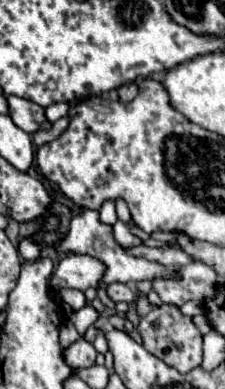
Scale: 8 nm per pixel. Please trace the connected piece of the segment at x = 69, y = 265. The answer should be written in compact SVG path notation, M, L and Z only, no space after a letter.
M66 255L52 279L50 279L50 285L60 291L64 287L74 287L74 289L80 289L80 291L86 291L88 287L94 287L98 289L98 285L102 283L102 277L104 277L104 263L100 263L100 259L96 257L90 257L90 255Z

